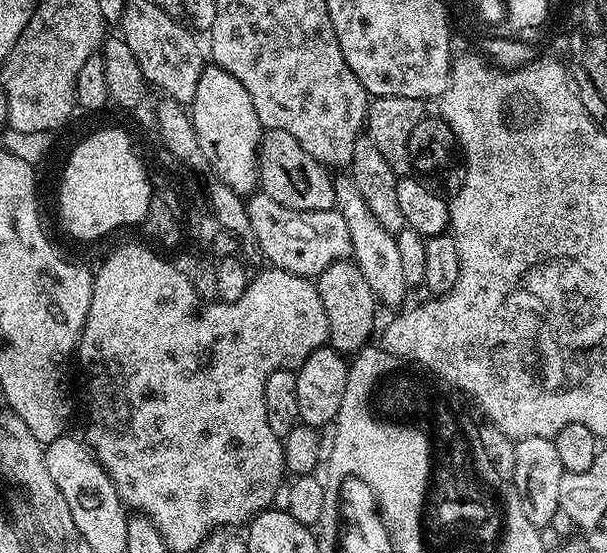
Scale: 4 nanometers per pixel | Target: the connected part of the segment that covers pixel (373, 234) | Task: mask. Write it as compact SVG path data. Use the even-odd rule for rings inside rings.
M339 174L334 177L335 208L345 218L345 226L349 226L351 253L353 263L365 274L365 282L369 282L369 290L373 290L376 301L387 308L404 307L403 299L407 296L409 285L405 278L405 269L401 267L401 254L397 251L394 235L386 232L373 218L373 214L365 206L357 186L350 175ZM343 175L343 176L339 176Z

